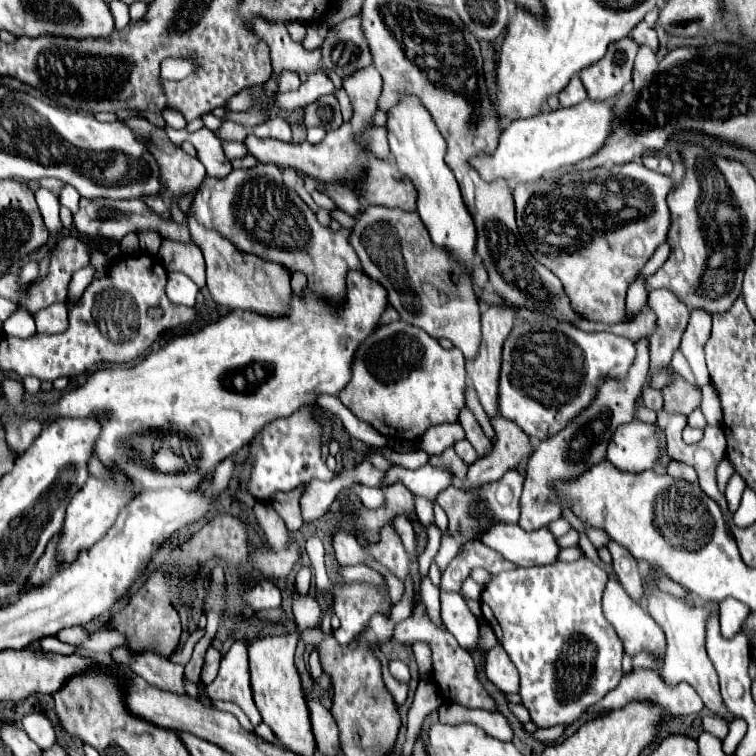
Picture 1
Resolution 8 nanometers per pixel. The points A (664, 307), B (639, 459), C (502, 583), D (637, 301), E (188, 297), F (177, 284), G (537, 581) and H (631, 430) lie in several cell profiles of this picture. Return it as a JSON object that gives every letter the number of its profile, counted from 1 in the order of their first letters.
{"A":1,"B":2,"C":3,"D":4,"E":5,"F":5,"G":3,"H":2}

